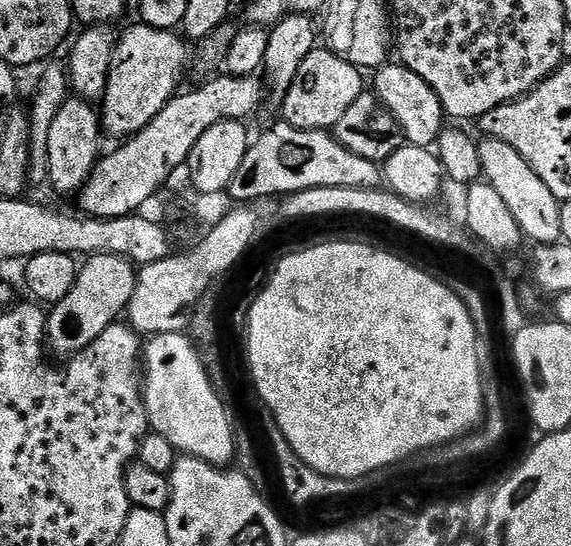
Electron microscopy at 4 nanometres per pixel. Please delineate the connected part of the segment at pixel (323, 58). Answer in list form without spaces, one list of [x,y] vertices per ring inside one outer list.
[[[316,49],[304,57],[304,65],[300,65],[300,73],[292,81],[288,93],[281,100],[282,115],[285,122],[290,123],[296,129],[308,129],[309,131],[325,131],[333,129],[344,117],[348,105],[356,101],[364,90],[362,84],[363,72],[357,67],[342,60],[329,49]]]

